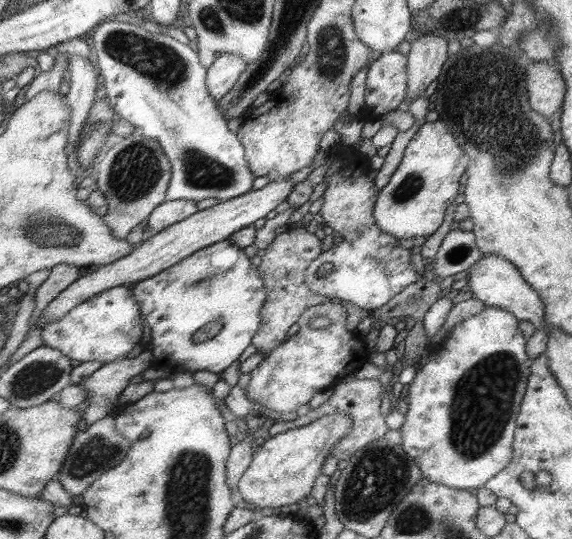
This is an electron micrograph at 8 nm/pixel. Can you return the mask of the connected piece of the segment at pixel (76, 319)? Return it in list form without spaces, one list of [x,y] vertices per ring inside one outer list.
[[[127,282],[77,306],[70,314],[57,318],[55,322],[49,322],[44,328],[43,337],[45,345],[63,350],[74,360],[81,362],[100,361],[104,364],[124,359],[124,356],[134,350],[138,344],[142,344],[144,334],[144,321],[140,316],[140,309],[134,296],[130,294],[130,284]]]

